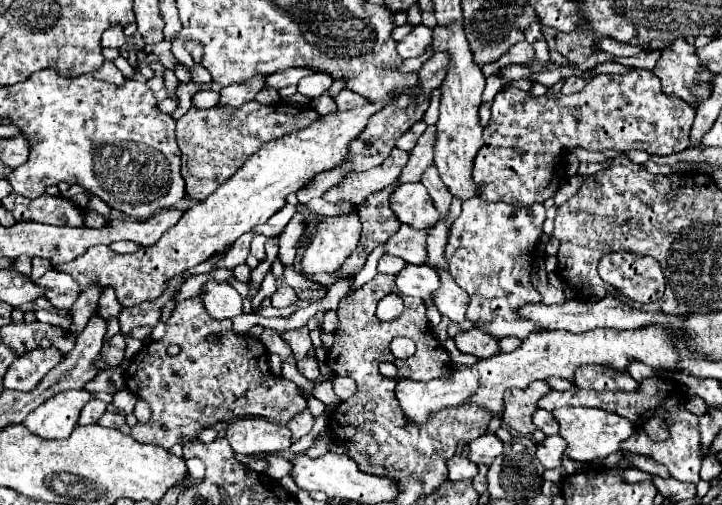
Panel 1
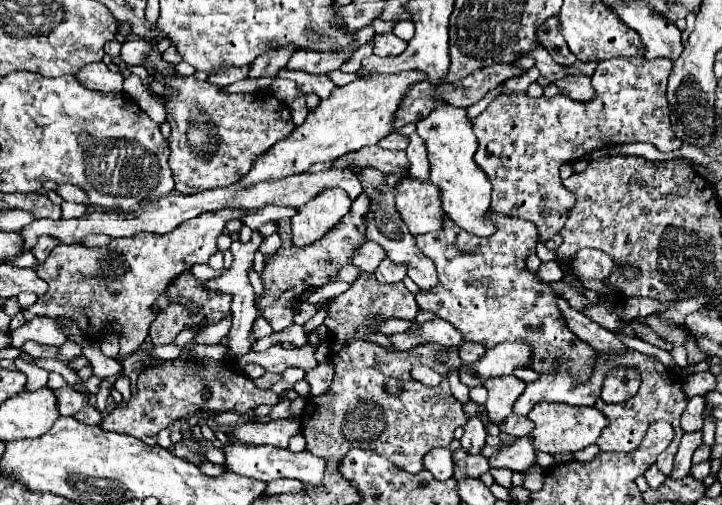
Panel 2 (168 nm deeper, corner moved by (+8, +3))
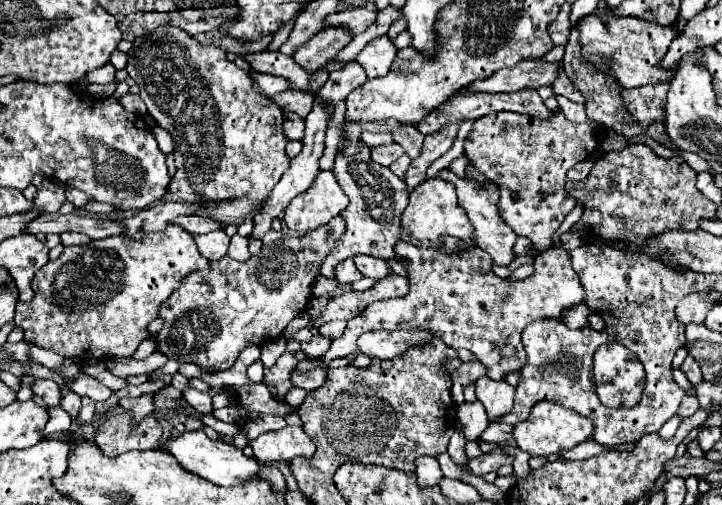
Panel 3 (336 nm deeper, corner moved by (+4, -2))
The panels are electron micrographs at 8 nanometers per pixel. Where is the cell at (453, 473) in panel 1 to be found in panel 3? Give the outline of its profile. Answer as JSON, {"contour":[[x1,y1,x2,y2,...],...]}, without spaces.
{"contour":[[418,457,416,461,416,483,418,487,432,487,438,485,438,479,442,479,440,465,434,457]]}

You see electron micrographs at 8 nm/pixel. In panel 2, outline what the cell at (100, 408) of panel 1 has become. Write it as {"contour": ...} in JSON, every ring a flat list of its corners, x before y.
{"contour":[[60,388,58,392,58,412,60,416,76,416,80,410,88,406,88,394,80,394,72,388]]}

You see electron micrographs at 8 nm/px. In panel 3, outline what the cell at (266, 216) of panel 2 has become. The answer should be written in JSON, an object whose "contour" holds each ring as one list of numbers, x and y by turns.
{"contour":[[186,215,186,217,178,217,178,221,172,221,174,225,180,225,182,229,186,229,188,233,208,233,218,229,218,221,210,219,210,217,198,217,198,215]]}

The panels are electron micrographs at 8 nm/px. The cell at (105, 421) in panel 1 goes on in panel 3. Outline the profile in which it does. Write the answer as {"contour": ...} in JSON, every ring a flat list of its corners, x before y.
{"contour":[[66,393,66,395,60,399,60,407,62,407,72,419,76,419,76,415,78,415,78,411,80,411,80,395,76,395,76,393]]}

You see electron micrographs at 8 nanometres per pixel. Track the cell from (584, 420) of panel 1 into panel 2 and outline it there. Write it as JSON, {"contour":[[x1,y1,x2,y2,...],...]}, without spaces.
{"contour":[[546,402,536,404,528,416,536,424,536,428,530,434,534,438,534,446,538,446,540,452,548,452,548,454,578,452,590,444,596,444,596,440,600,438,608,422,604,414,596,408,570,406,570,404,546,404]]}

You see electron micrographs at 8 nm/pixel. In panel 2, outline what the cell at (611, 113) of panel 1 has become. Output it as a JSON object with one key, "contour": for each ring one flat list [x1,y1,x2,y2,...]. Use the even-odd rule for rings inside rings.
{"contour":[[612,58,600,62,596,72,592,74,592,88,594,98,588,102,572,100,564,94,546,98,530,98,522,92,500,94,496,100,472,120,474,134,478,138,478,150,474,160,478,168,488,176,492,184,492,210,500,214,510,214,518,218,526,218,538,226,540,240,550,240,566,222,566,210,574,206,574,196,562,186,560,180,560,166,570,160,584,158,592,150,600,150,606,146,618,144,634,144,634,142,648,142,656,146,660,152,674,152,682,148,682,140,674,134,670,124,670,108,666,100,666,86,668,76,672,72,672,62,658,58,654,62,646,58],[542,210,548,210,548,216,542,216]]}

